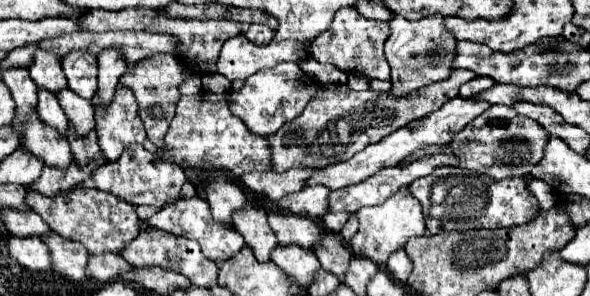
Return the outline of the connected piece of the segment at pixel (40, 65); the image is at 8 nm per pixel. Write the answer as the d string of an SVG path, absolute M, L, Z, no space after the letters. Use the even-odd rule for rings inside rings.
M37 50L35 62L29 66L29 74L31 74L33 82L39 88L45 88L53 94L57 94L59 90L63 90L67 86L67 78L63 74L59 60L61 58L55 58L55 54L51 54L47 50Z

